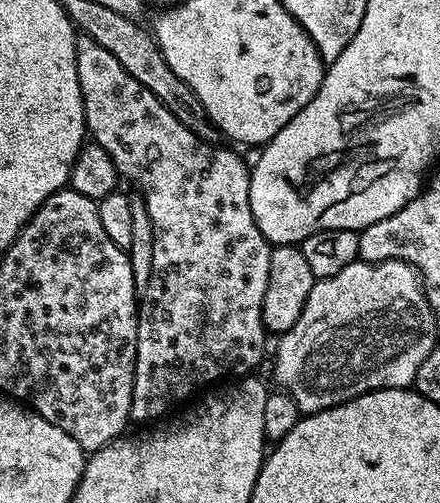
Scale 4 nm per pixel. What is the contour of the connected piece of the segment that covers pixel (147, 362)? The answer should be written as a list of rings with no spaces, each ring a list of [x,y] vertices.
[[[80,34],[80,35],[79,35],[79,36],[78,36],[78,38],[76,38],[76,40],[75,40],[75,56],[76,56],[76,57],[77,57],[77,77],[78,77],[78,78],[79,78],[79,84],[80,84],[80,85],[81,85],[81,97],[82,97],[82,98],[83,98],[83,112],[84,112],[84,113],[85,113],[85,121],[86,121],[86,122],[87,122],[87,134],[88,134],[88,136],[90,136],[90,138],[91,138],[91,139],[92,139],[92,140],[93,140],[93,142],[94,142],[94,143],[96,143],[96,144],[97,144],[97,145],[101,145],[101,149],[105,149],[105,153],[109,153],[109,157],[113,157],[113,165],[114,165],[114,166],[115,166],[115,168],[117,168],[117,169],[118,169],[118,170],[119,170],[119,174],[120,174],[120,176],[122,176],[122,178],[123,178],[123,179],[124,179],[124,180],[126,180],[126,182],[127,182],[127,179],[128,179],[128,181],[129,181],[129,182],[131,182],[131,183],[135,183],[135,188],[134,188],[134,190],[135,190],[135,191],[136,191],[136,192],[138,192],[138,194],[140,194],[140,195],[142,195],[142,197],[143,197],[143,200],[144,200],[144,201],[145,201],[145,205],[146,205],[146,206],[147,206],[147,208],[148,208],[148,209],[149,209],[149,221],[153,221],[153,237],[154,237],[154,238],[155,238],[155,240],[154,240],[154,241],[153,241],[153,277],[149,277],[149,285],[148,285],[148,286],[147,286],[147,287],[146,287],[146,288],[145,288],[145,289],[144,289],[144,290],[143,290],[143,291],[142,291],[142,293],[141,293],[141,302],[140,302],[140,303],[139,303],[139,328],[138,328],[138,329],[137,329],[137,357],[136,357],[136,358],[135,358],[135,376],[134,376],[134,377],[133,377],[133,401],[132,401],[132,402],[131,402],[131,419],[132,419],[132,420],[135,420],[135,421],[137,421],[137,419],[147,419],[147,420],[143,420],[143,421],[159,421],[159,420],[162,420],[162,419],[163,419],[163,418],[164,418],[164,416],[166,416],[166,415],[167,415],[167,414],[168,414],[168,412],[170,412],[170,411],[171,411],[171,410],[172,410],[172,409],[175,409],[175,408],[178,408],[178,407],[179,407],[179,406],[180,406],[180,404],[179,404],[179,405],[178,405],[178,403],[179,403],[179,402],[181,402],[181,401],[182,401],[182,399],[187,399],[187,398],[189,398],[189,397],[190,397],[190,395],[191,395],[191,394],[193,394],[193,393],[194,393],[194,391],[195,391],[195,390],[197,390],[197,389],[198,389],[198,387],[203,387],[203,386],[205,386],[205,385],[206,385],[206,383],[215,383],[215,382],[216,382],[216,383],[215,383],[215,384],[218,384],[218,383],[219,383],[219,382],[220,382],[220,381],[223,381],[223,380],[219,380],[219,381],[218,381],[218,379],[223,379],[223,378],[225,378],[225,377],[226,377],[226,375],[235,375],[235,376],[234,376],[234,377],[247,377],[247,376],[250,376],[250,375],[251,375],[251,374],[252,374],[252,372],[254,372],[254,371],[251,371],[251,370],[253,370],[253,369],[254,369],[254,367],[255,367],[255,366],[257,366],[257,365],[258,365],[258,363],[259,363],[259,362],[261,362],[261,361],[262,361],[262,359],[263,359],[263,335],[264,335],[264,336],[265,336],[265,328],[264,328],[264,325],[263,325],[263,314],[262,314],[262,313],[261,313],[261,305],[262,305],[262,304],[263,304],[263,302],[264,302],[264,301],[265,301],[265,285],[266,285],[266,284],[267,284],[267,282],[268,282],[268,281],[269,281],[269,257],[270,257],[270,256],[271,256],[271,248],[272,248],[272,244],[270,244],[270,243],[268,243],[268,241],[267,241],[267,239],[266,239],[266,238],[265,238],[265,236],[264,236],[264,235],[263,235],[263,234],[262,234],[262,233],[261,233],[261,229],[257,229],[257,221],[253,221],[253,213],[252,213],[252,212],[251,212],[251,206],[250,206],[250,205],[249,205],[249,181],[250,181],[250,180],[251,180],[251,176],[250,176],[250,174],[249,174],[249,167],[248,167],[248,164],[246,164],[246,165],[245,165],[245,164],[243,164],[243,163],[242,163],[242,161],[241,161],[241,160],[239,160],[239,159],[238,159],[238,157],[237,157],[237,156],[235,156],[235,155],[234,155],[234,153],[233,153],[233,152],[231,152],[231,151],[226,151],[226,149],[225,149],[225,148],[223,148],[223,145],[215,145],[215,146],[212,146],[212,144],[209,144],[209,143],[206,143],[206,141],[204,141],[204,140],[203,140],[203,139],[199,139],[199,138],[197,138],[197,136],[195,136],[195,134],[194,134],[194,133],[193,133],[193,132],[192,132],[192,131],[191,131],[191,130],[189,130],[189,129],[188,129],[188,127],[186,127],[186,126],[185,126],[185,125],[181,125],[181,121],[177,121],[177,117],[173,117],[173,113],[169,113],[169,109],[165,109],[165,105],[161,105],[161,101],[157,101],[157,97],[153,97],[153,93],[149,93],[149,89],[145,89],[145,85],[141,85],[141,81],[133,81],[133,77],[129,77],[129,73],[125,73],[125,69],[121,69],[121,61],[117,61],[117,57],[113,57],[113,53],[108,53],[108,51],[106,51],[106,49],[101,49],[101,45],[97,45],[97,41],[93,41],[93,40],[92,40],[92,39],[90,39],[90,37],[88,37],[88,36],[87,36],[87,35],[84,35],[84,34]]]

